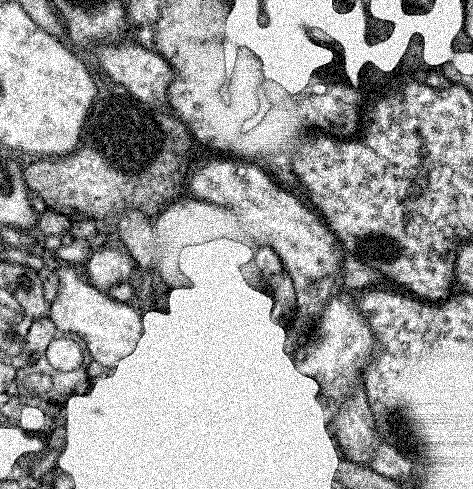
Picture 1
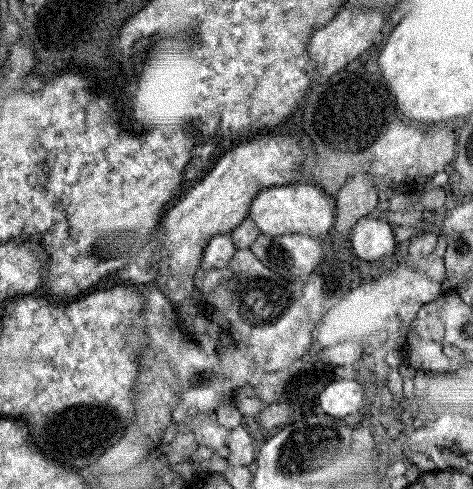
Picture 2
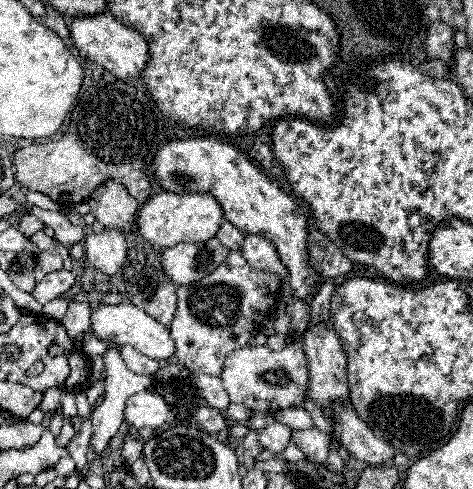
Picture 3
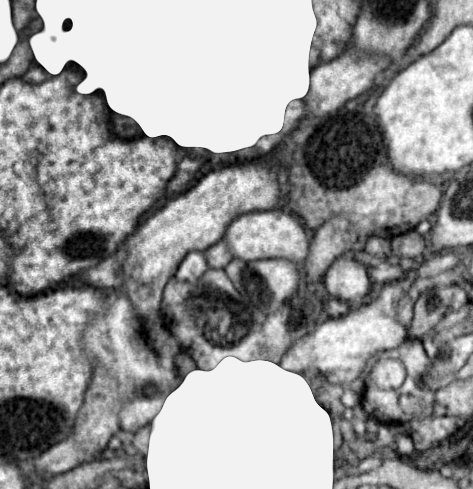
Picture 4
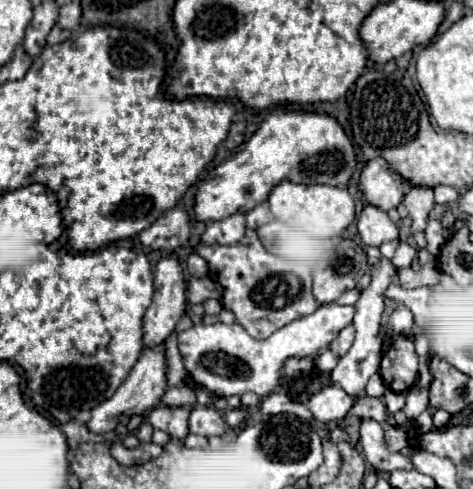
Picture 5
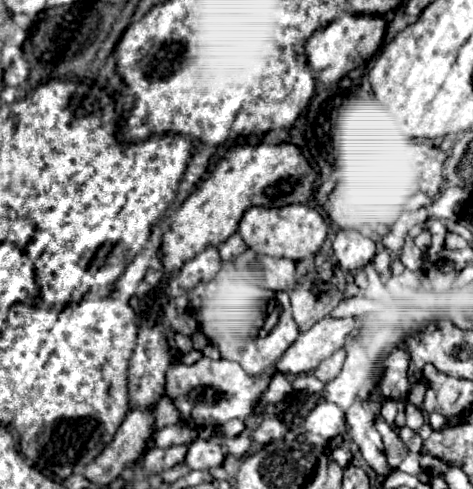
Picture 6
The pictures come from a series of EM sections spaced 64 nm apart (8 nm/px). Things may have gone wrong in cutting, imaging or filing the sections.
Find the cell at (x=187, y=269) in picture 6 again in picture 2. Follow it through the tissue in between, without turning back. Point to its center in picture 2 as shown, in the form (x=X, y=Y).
(x=219, y=253)

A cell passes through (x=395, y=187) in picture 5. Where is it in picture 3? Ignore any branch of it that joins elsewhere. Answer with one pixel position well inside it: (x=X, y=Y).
(x=115, y=208)

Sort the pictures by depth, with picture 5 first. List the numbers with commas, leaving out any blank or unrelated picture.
5, 6, 3, 2, 4, 1

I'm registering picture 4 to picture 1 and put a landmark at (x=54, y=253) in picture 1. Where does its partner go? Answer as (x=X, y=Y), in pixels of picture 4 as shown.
(x=405, y=273)

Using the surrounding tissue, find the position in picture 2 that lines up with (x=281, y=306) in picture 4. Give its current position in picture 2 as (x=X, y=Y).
(x=313, y=277)

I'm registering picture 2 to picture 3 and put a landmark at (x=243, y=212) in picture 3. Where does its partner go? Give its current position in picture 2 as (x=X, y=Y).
(x=232, y=210)

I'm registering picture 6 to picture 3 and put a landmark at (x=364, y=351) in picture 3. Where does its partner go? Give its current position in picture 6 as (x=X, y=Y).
(x=102, y=373)

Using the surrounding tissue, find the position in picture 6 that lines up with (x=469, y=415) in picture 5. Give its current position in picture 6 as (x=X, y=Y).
(x=469, y=416)

